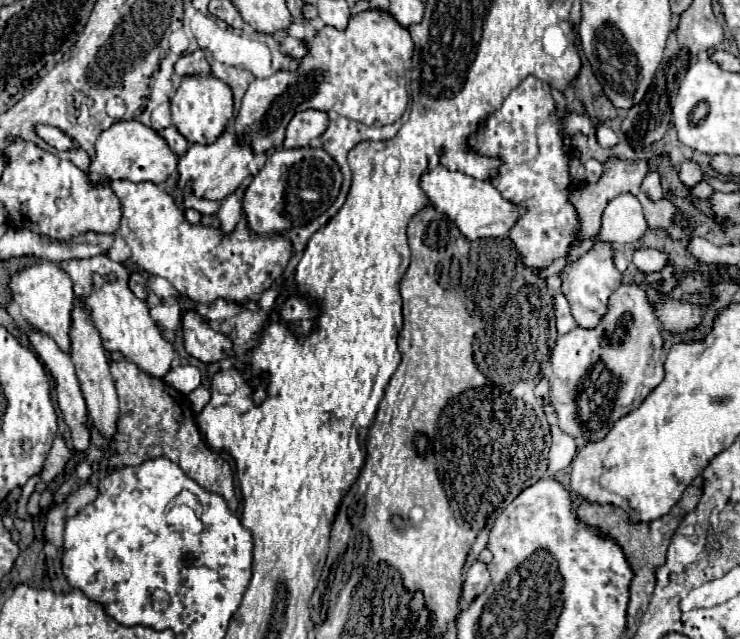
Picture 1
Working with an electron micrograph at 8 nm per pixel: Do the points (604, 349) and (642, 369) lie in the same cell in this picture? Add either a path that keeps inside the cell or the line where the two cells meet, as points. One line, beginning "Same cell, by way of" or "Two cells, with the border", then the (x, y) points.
Same cell, by way of (624, 364)

